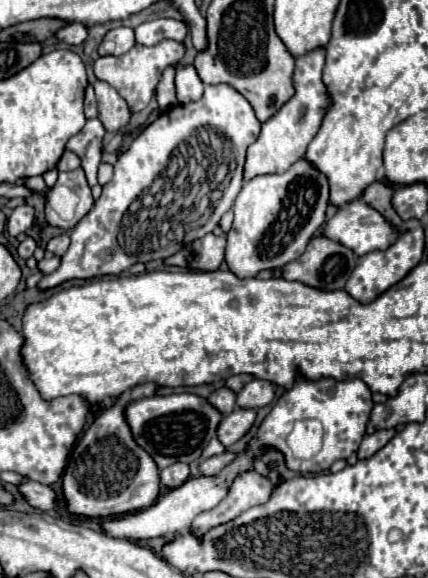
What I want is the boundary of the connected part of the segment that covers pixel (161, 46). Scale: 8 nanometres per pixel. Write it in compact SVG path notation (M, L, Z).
M162 40L154 46L136 44L130 52L126 52L122 56L102 56L102 58L98 58L94 62L94 74L96 74L98 80L104 80L110 86L114 86L118 90L118 94L126 100L130 112L136 114L136 112L144 110L148 106L148 102L152 100L156 84L160 82L166 66L178 68L184 54L186 54L186 46L182 42L176 42L176 40Z

